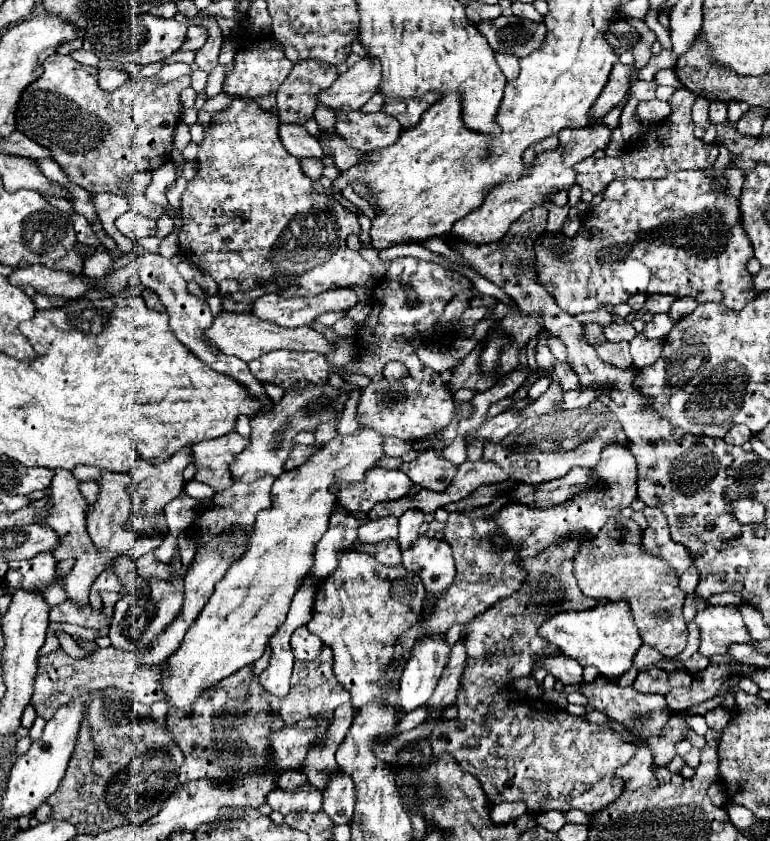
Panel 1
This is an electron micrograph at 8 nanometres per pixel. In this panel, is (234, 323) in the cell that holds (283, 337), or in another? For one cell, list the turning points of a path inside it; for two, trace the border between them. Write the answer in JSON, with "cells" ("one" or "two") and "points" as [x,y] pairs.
{"cells":"one","points":[[244,329]]}

